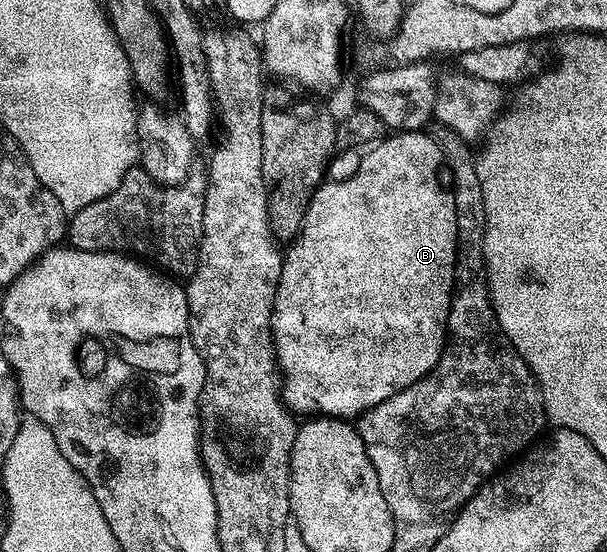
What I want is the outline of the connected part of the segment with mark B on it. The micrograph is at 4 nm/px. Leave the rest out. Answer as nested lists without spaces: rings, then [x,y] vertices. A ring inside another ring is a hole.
[[[428,131],[399,132],[389,134],[382,144],[377,144],[357,164],[357,172],[346,180],[333,180],[322,183],[315,190],[303,218],[301,233],[288,245],[281,265],[281,277],[275,294],[273,307],[273,351],[277,353],[277,366],[281,378],[281,398],[290,412],[301,418],[327,416],[339,420],[352,421],[369,412],[379,402],[387,402],[399,390],[407,390],[419,382],[439,362],[445,349],[449,306],[455,287],[457,270],[457,219],[453,193],[441,181],[443,157],[440,143],[428,136]]]

